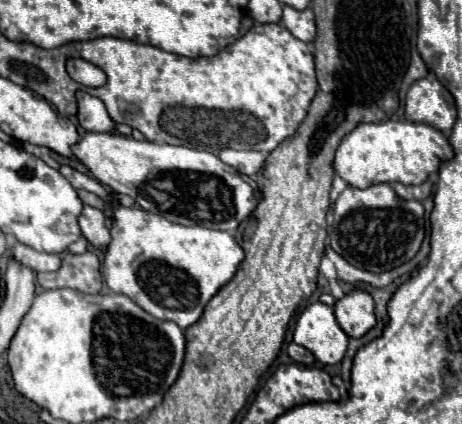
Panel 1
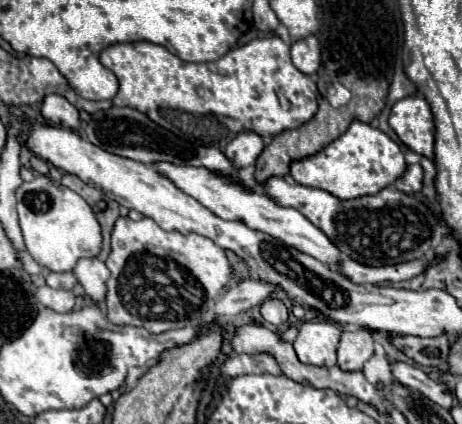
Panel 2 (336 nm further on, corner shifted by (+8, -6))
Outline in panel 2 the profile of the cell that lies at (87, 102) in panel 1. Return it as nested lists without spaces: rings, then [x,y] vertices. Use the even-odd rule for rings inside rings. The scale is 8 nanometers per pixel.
[[[50,94],[44,98],[42,116],[48,124],[54,124],[54,126],[66,126],[72,130],[78,130],[80,126],[78,110],[64,96],[58,96],[58,94]]]

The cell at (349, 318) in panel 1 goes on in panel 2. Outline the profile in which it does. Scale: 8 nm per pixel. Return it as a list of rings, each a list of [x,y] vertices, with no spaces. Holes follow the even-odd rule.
[[[366,328],[342,332],[338,344],[338,366],[342,370],[362,370],[362,364],[374,354],[374,340]]]

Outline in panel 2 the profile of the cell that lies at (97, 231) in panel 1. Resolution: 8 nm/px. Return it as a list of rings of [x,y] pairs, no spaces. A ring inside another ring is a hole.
[[[80,258],[72,274],[78,278],[78,282],[84,286],[86,294],[94,300],[104,300],[106,296],[106,280],[110,276],[110,270],[106,264],[98,258]]]

